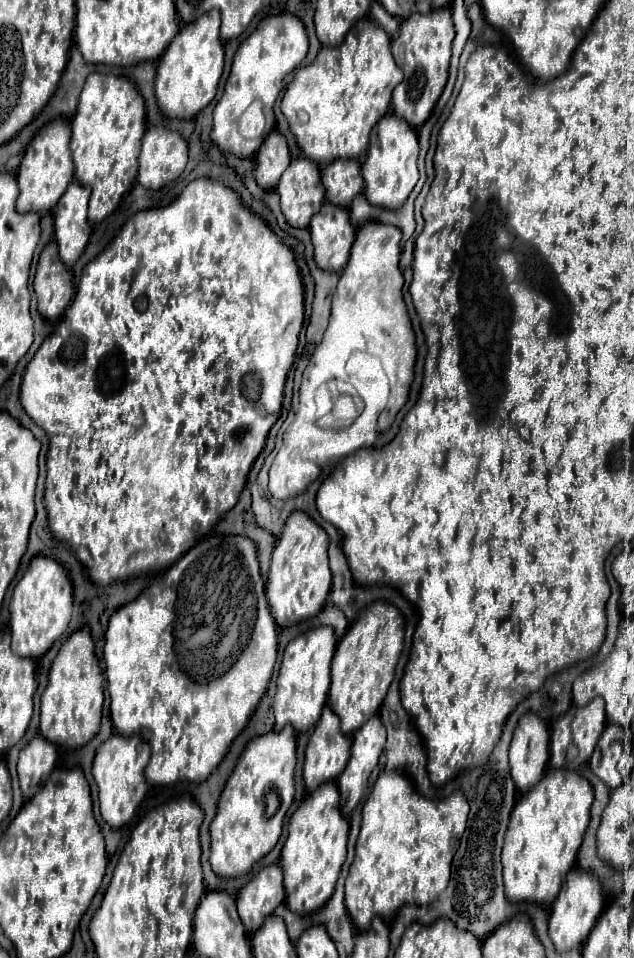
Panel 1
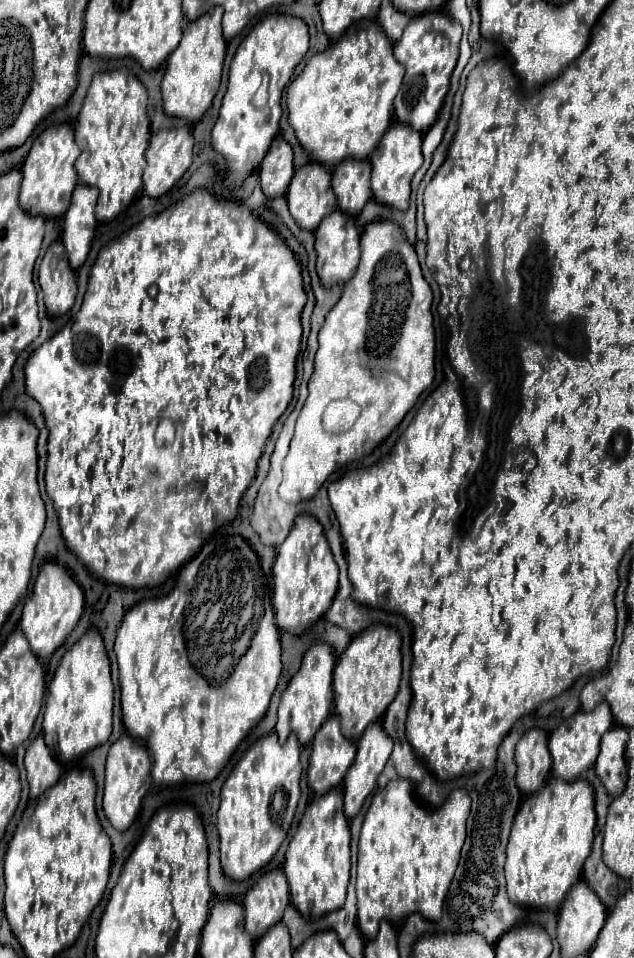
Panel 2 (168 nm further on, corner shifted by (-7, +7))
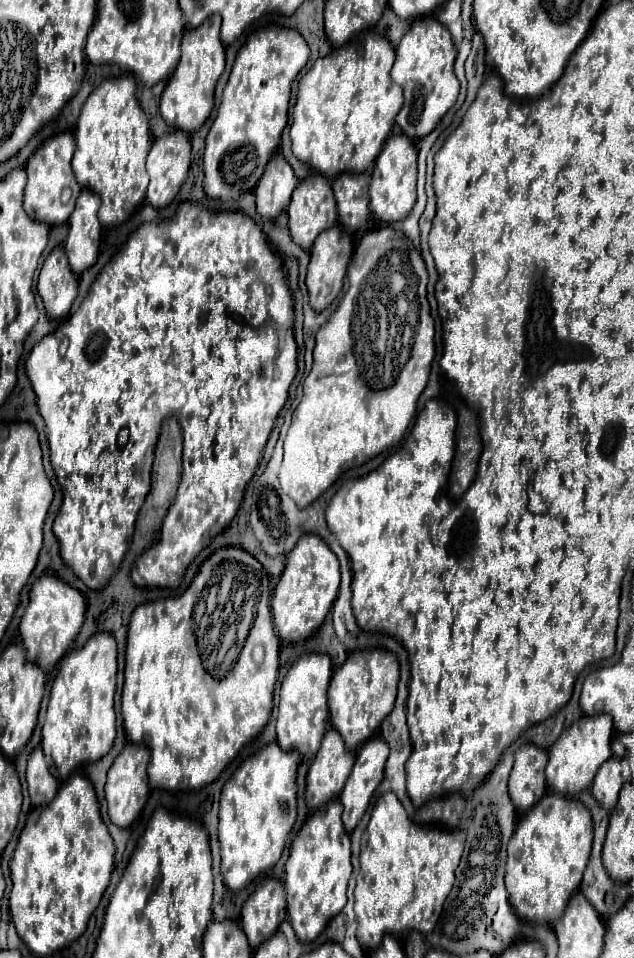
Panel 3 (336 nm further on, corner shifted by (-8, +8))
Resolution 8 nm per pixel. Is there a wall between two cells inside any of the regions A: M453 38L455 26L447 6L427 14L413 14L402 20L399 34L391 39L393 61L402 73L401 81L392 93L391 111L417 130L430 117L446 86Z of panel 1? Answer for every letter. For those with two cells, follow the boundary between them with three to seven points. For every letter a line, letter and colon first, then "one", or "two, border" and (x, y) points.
A: one

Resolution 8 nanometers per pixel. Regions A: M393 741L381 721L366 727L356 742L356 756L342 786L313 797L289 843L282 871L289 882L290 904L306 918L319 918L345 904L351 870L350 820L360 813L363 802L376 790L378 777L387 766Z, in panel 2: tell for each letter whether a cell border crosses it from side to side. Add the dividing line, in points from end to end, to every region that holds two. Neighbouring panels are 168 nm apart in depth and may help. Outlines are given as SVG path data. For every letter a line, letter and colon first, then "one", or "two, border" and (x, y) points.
A: two, border (341, 787), (343, 791), (343, 813), (349, 820)

